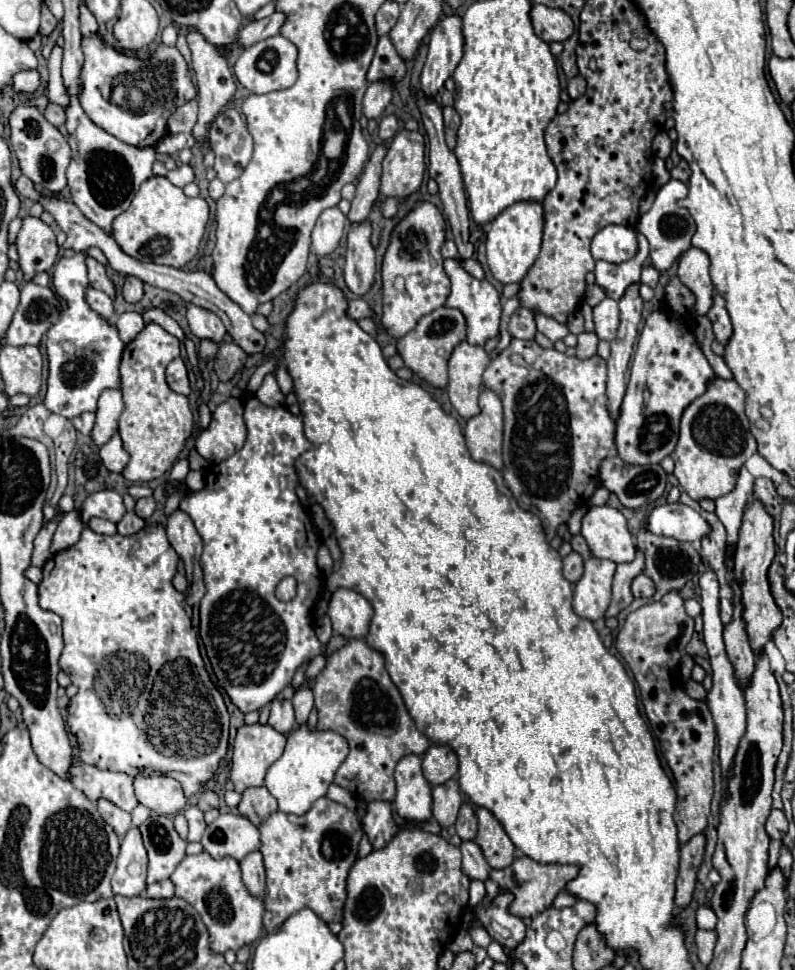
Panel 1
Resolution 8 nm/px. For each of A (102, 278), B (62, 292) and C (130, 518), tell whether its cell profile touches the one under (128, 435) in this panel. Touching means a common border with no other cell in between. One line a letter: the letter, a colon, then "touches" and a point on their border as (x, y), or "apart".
A: apart
B: touches (119, 366)
C: apart

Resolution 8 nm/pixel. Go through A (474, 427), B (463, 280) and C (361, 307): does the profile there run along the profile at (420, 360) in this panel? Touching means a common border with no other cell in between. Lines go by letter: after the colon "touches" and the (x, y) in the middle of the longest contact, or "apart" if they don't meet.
A: apart
B: touches (464, 318)
C: apart

